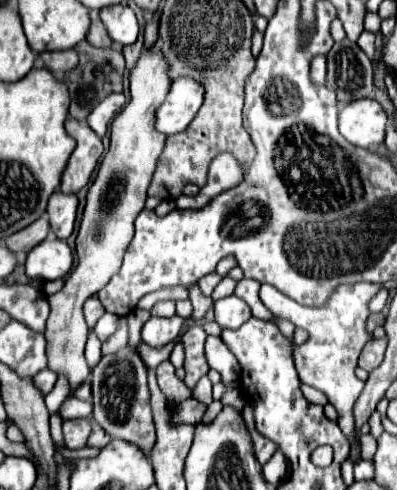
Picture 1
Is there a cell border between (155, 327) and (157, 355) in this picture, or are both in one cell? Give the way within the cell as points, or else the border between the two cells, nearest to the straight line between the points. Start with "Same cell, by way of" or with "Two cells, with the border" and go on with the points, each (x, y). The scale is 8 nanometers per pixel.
Two cells, with the border (142, 342), (144, 344), (147, 344), (148, 346), (151, 346), (152, 348), (163, 348), (166, 347), (170, 342), (173, 342), (177, 337), (179, 337)

